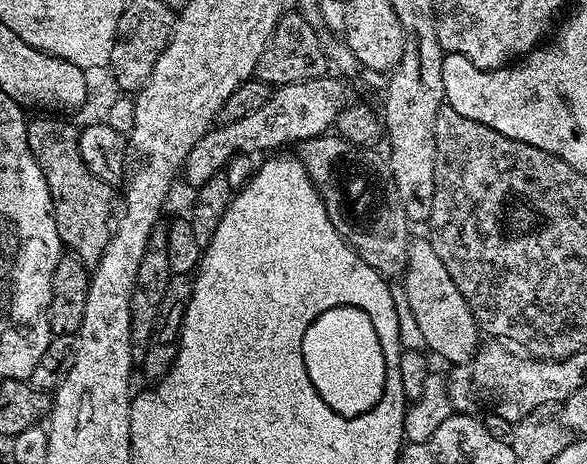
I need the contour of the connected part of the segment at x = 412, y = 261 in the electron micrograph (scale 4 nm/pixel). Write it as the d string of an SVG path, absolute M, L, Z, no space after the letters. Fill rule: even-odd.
M413 239L409 243L404 278L402 299L408 303L410 310L414 310L414 318L417 319L418 326L422 330L424 348L433 357L436 355L449 360L449 365L452 366L469 360L481 347L482 333L466 298L462 298L458 286L454 286L454 278L450 278L450 270L442 266L442 258L438 258L431 239Z

